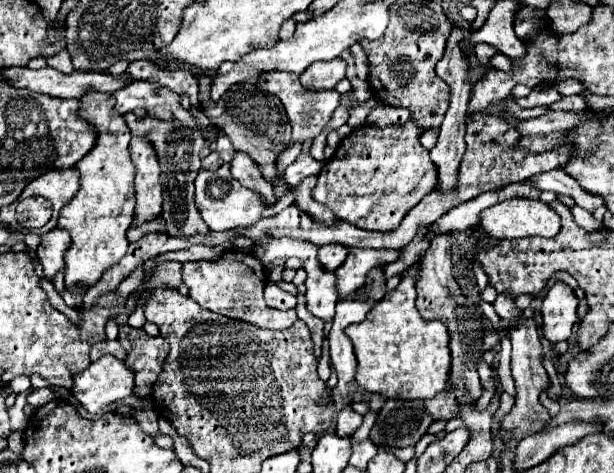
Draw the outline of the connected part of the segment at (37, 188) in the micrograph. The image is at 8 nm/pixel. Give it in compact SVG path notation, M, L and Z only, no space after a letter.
M52 170L52 172L46 172L42 174L40 178L32 180L26 188L24 188L24 194L20 194L18 202L28 198L28 196L44 196L52 202L54 206L54 216L52 220L48 222L48 230L56 228L56 220L58 220L58 212L60 208L74 198L78 190L78 174L76 170Z

